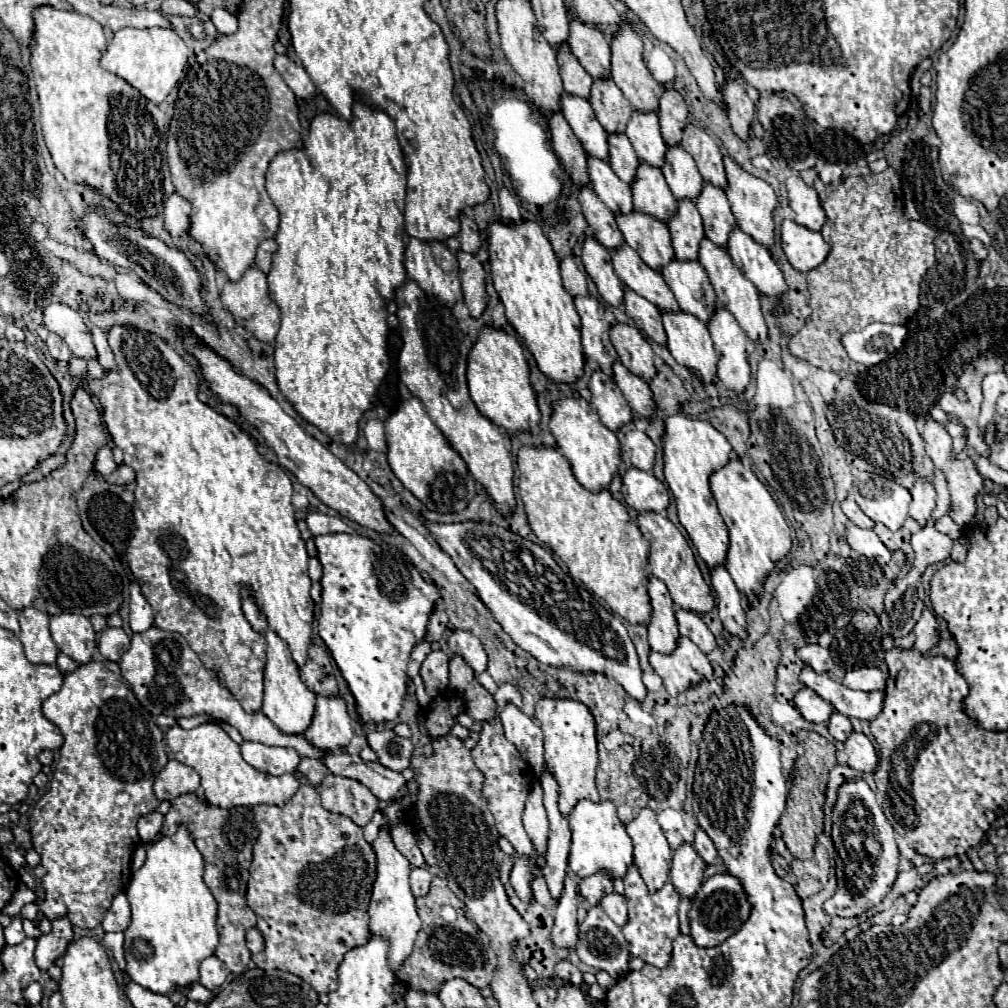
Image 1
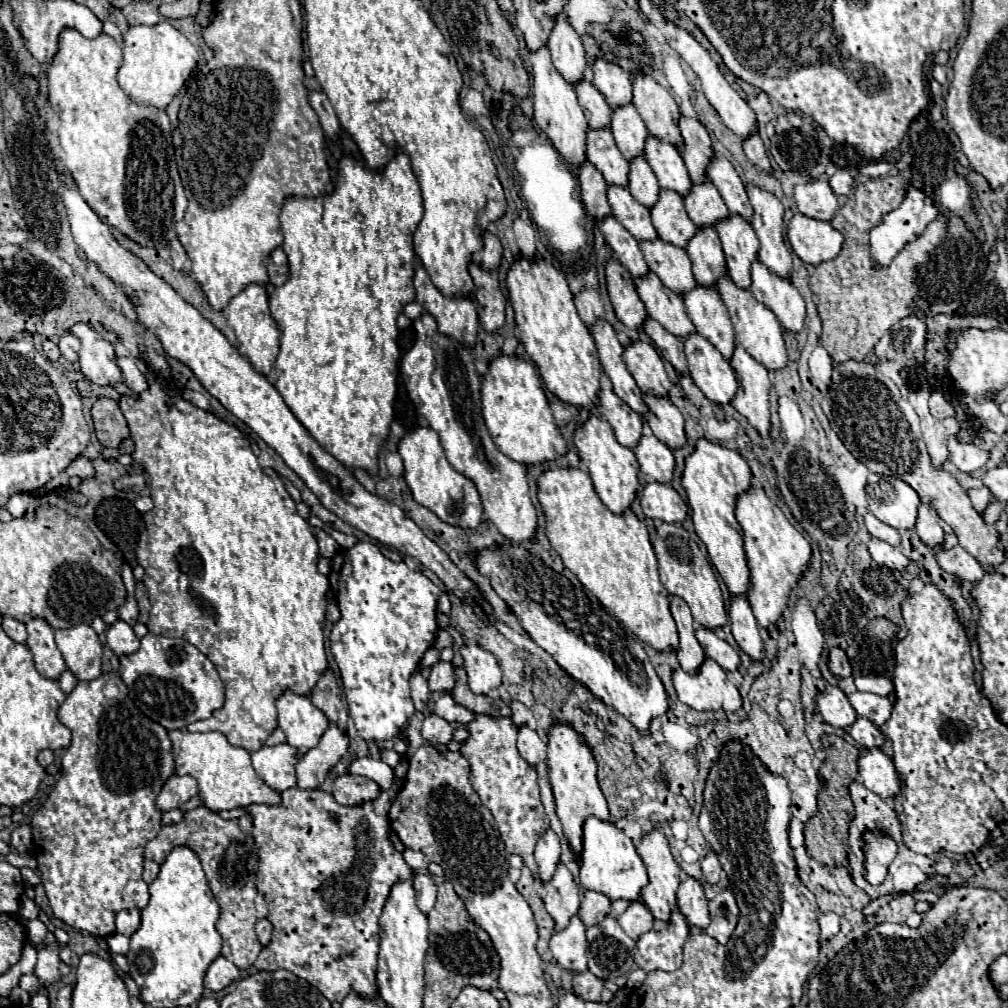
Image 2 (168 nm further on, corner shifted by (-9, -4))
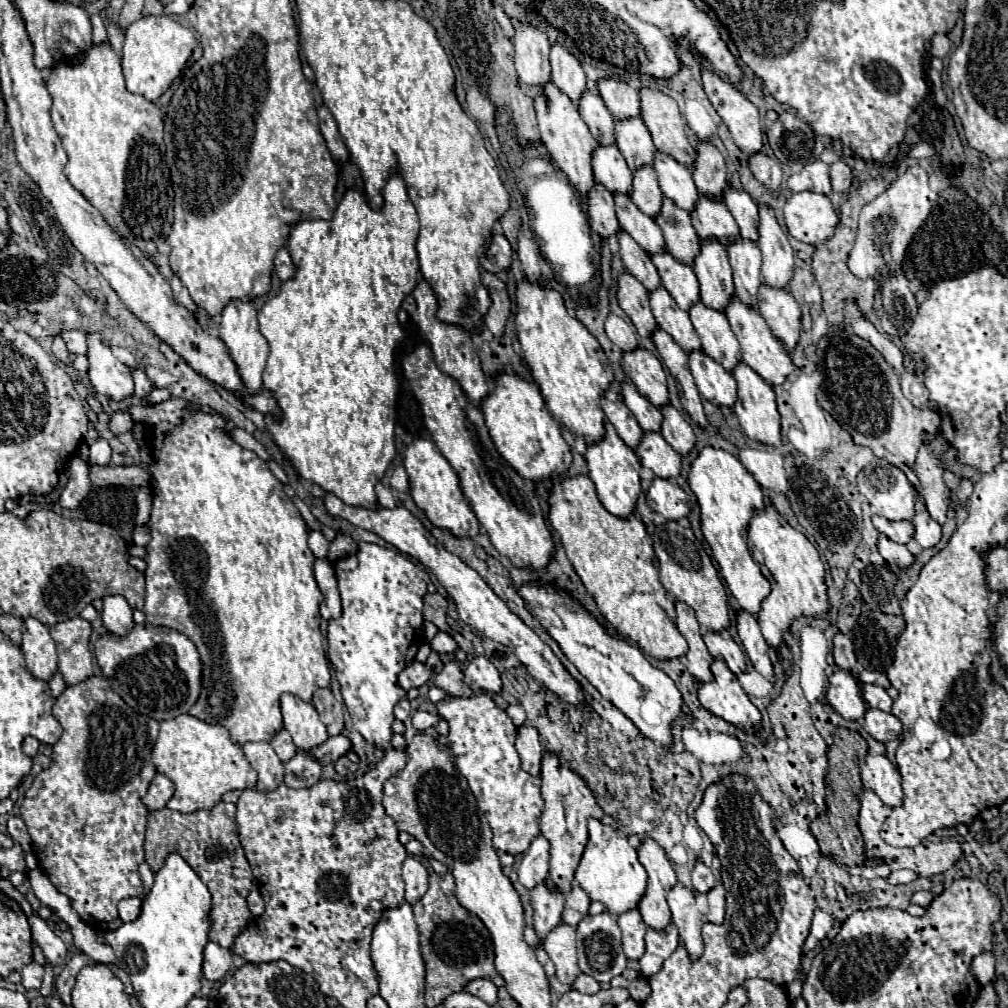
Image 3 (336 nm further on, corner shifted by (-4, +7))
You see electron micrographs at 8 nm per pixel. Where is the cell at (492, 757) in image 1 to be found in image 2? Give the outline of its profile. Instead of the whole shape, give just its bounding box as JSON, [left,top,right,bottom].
[460,714,548,882]

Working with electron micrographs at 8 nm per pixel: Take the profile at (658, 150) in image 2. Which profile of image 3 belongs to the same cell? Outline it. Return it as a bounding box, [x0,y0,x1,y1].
[653,151,699,211]

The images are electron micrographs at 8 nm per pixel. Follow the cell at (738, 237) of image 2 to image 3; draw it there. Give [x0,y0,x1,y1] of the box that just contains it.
[727,239,763,307]

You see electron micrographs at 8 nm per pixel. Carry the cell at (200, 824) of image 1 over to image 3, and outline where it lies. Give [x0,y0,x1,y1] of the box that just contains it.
[145,801,255,947]

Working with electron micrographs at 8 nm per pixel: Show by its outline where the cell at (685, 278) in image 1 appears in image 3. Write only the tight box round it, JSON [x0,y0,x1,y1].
[689,301,741,373]

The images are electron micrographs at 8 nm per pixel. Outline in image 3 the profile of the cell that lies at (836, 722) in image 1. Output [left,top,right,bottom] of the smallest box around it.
[861,709,903,743]

